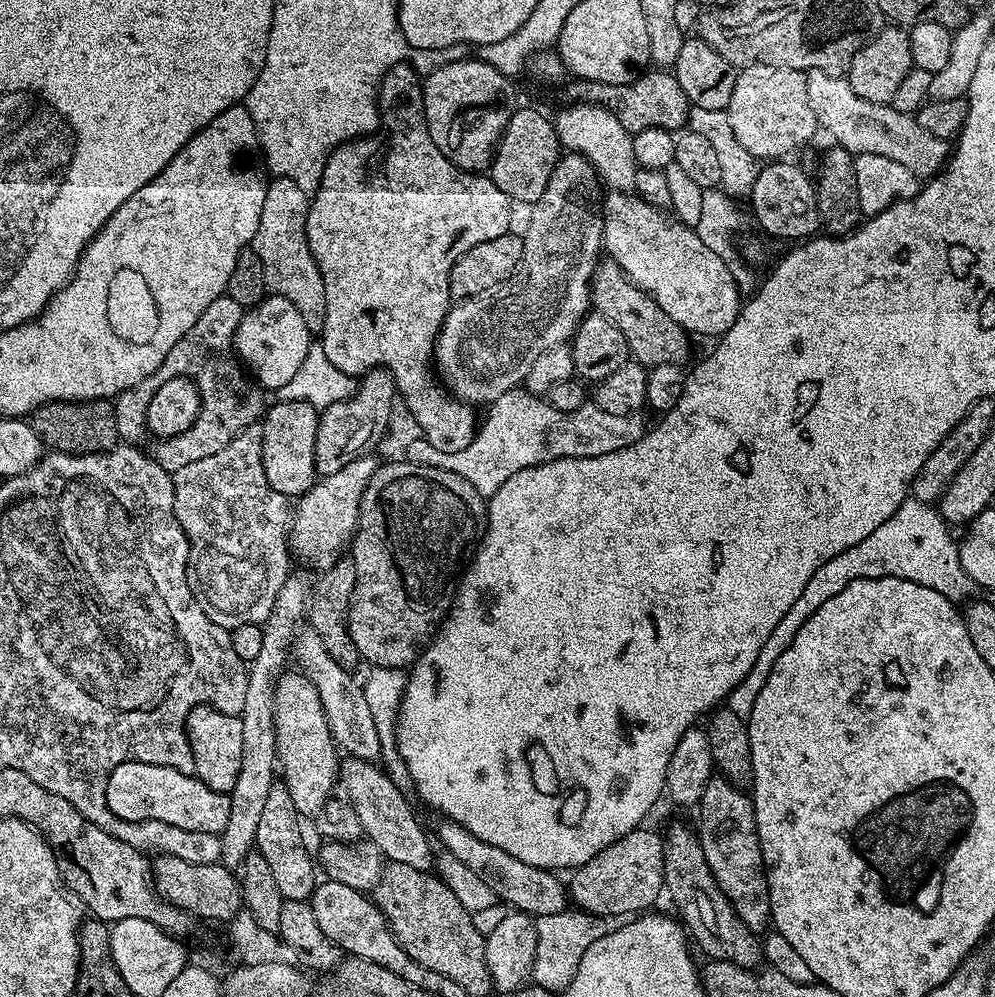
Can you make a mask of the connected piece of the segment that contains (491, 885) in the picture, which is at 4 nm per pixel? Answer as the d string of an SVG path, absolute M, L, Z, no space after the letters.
M444 818L436 828L435 839L465 868L473 872L490 891L497 901L503 902L509 909L518 912L527 912L535 918L546 914L558 914L565 911L570 904L570 892L559 880L555 871L529 866L527 862L518 862L514 854L506 854L506 850L498 850L498 846L490 846L490 842L482 842L470 830L453 820Z

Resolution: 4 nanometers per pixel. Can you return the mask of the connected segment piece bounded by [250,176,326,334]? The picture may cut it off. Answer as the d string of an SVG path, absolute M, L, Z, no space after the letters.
M285 176L268 180L266 202L262 202L262 218L254 234L250 250L258 254L262 262L262 274L266 274L266 289L273 296L284 296L298 308L302 319L312 334L323 333L326 322L326 286L322 286L322 274L314 262L314 254L306 238L309 193L298 190L294 182Z

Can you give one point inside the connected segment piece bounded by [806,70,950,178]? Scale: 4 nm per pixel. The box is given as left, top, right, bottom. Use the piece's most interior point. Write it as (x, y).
(860, 127)

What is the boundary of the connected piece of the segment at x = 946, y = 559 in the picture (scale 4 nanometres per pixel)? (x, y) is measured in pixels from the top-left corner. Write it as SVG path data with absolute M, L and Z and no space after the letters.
M904 500L899 510L890 518L886 518L886 522L882 522L882 526L878 526L878 530L874 530L874 534L862 538L862 542L858 542L858 546L850 546L850 550L842 550L842 554L830 558L830 562L826 562L826 566L818 566L818 570L814 570L814 578L810 578L810 582L806 582L802 594L798 594L798 599L794 601L794 606L790 606L790 610L786 610L786 614L782 614L778 626L774 626L770 638L766 638L766 642L762 642L762 646L758 650L758 658L754 662L750 674L746 674L746 678L742 678L742 682L738 682L736 689L728 696L726 706L729 710L740 717L748 717L750 710L754 710L754 698L758 698L758 690L762 690L762 686L766 686L766 678L770 674L774 662L778 662L778 658L782 658L782 650L786 650L786 646L790 646L790 642L794 642L794 634L798 634L798 630L802 630L802 626L808 621L810 614L814 614L814 610L818 610L818 606L830 602L830 598L834 598L834 594L846 590L846 586L850 586L850 582L893 576L910 582L918 582L922 586L930 586L930 590L938 590L938 594L942 594L953 602L961 602L960 600L968 602L975 597L972 595L978 592L978 587L962 568L962 562L959 561L957 537L954 538L948 533L950 525L947 520L941 518L939 511L925 511L928 513L924 516L924 564L920 564L918 557L912 556L912 508L914 509L913 501Z

